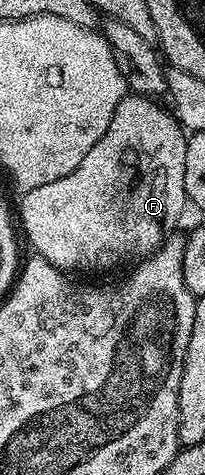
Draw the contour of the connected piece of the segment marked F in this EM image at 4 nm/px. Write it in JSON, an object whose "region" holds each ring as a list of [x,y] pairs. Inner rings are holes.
{"region":[[[126,93],[123,100],[119,100],[119,108],[115,108],[115,116],[111,116],[111,124],[107,124],[107,132],[103,132],[103,136],[99,140],[99,144],[95,144],[95,148],[91,148],[91,152],[87,152],[87,156],[83,156],[79,168],[75,168],[75,172],[71,172],[67,176],[63,176],[59,180],[51,180],[51,184],[39,184],[39,188],[31,188],[24,191],[21,197],[21,218],[19,214],[19,226],[29,237],[29,242],[34,246],[36,253],[40,257],[45,258],[51,265],[60,268],[65,272],[77,272],[73,270],[113,270],[116,266],[121,266],[124,262],[128,264],[136,264],[143,258],[154,254],[165,242],[166,238],[174,233],[173,230],[177,226],[177,221],[181,218],[181,213],[187,207],[187,199],[185,196],[185,165],[187,164],[187,134],[182,130],[181,123],[173,117],[168,109],[165,110],[160,106],[160,101],[154,100],[152,97],[145,97],[142,94]]]}

